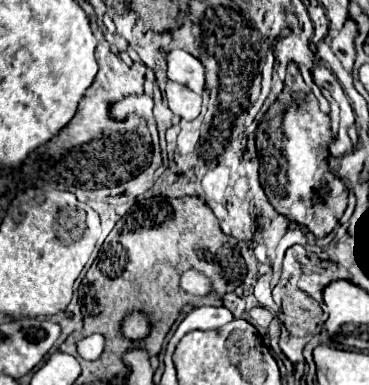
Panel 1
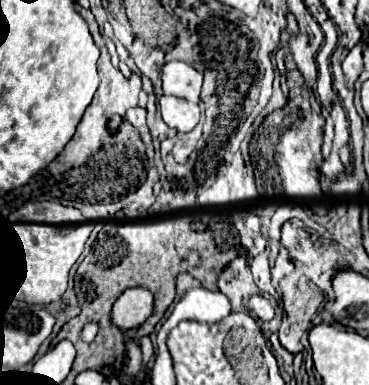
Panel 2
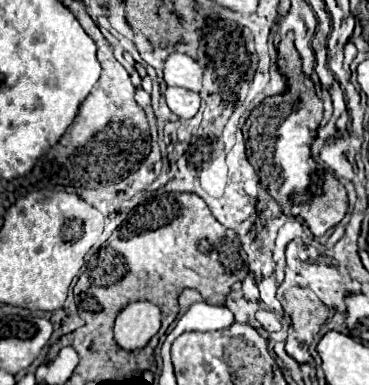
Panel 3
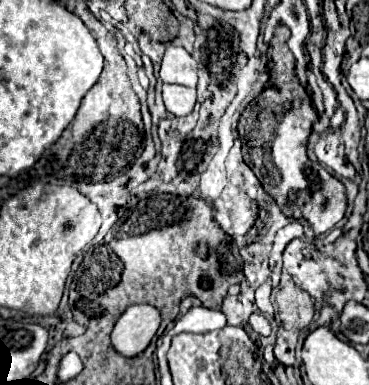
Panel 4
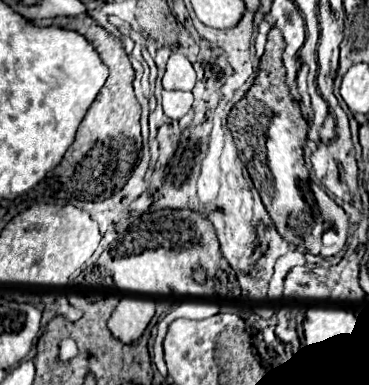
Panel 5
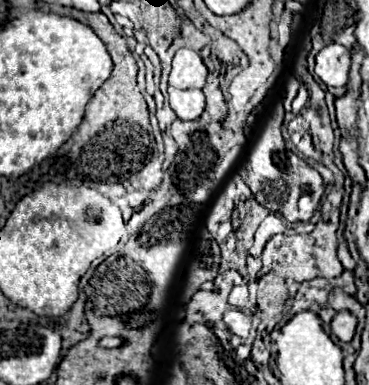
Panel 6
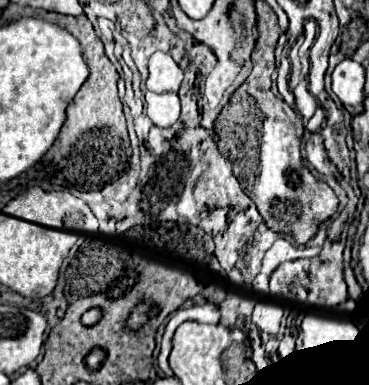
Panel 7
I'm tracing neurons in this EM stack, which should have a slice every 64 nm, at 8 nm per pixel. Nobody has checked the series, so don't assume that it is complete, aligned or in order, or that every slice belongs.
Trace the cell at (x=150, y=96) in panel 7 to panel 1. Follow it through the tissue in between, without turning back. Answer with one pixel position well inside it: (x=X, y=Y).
(x=182, y=102)

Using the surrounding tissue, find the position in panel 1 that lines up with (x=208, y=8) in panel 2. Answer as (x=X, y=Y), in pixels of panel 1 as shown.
(x=209, y=0)

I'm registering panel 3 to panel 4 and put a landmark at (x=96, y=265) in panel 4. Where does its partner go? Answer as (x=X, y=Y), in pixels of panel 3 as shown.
(x=98, y=265)

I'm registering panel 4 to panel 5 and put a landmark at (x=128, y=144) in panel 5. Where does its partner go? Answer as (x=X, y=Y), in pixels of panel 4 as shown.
(x=128, y=127)

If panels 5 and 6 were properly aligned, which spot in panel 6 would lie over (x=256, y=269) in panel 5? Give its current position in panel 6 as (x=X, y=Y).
(x=239, y=236)

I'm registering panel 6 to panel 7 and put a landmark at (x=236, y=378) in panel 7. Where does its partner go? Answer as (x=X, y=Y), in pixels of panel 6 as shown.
(x=199, y=379)

